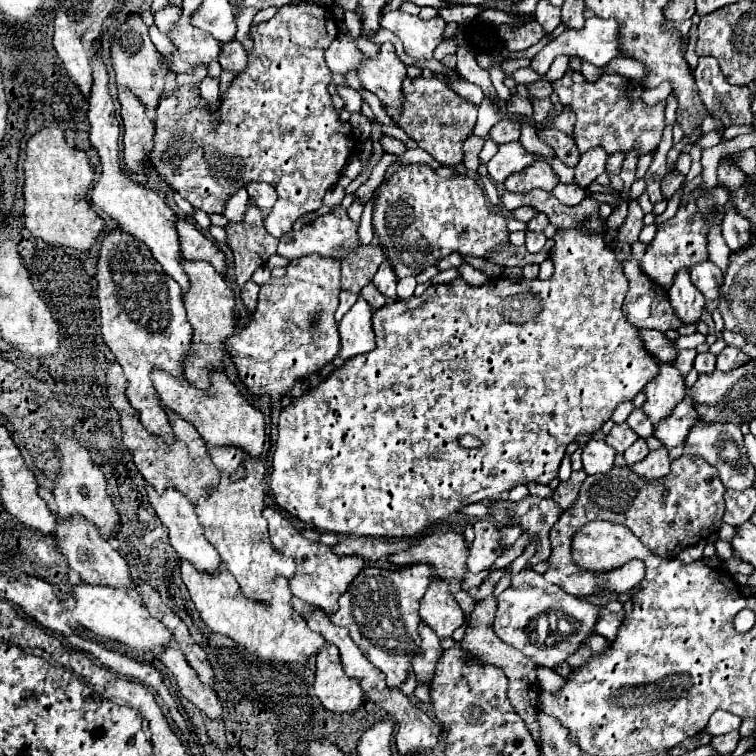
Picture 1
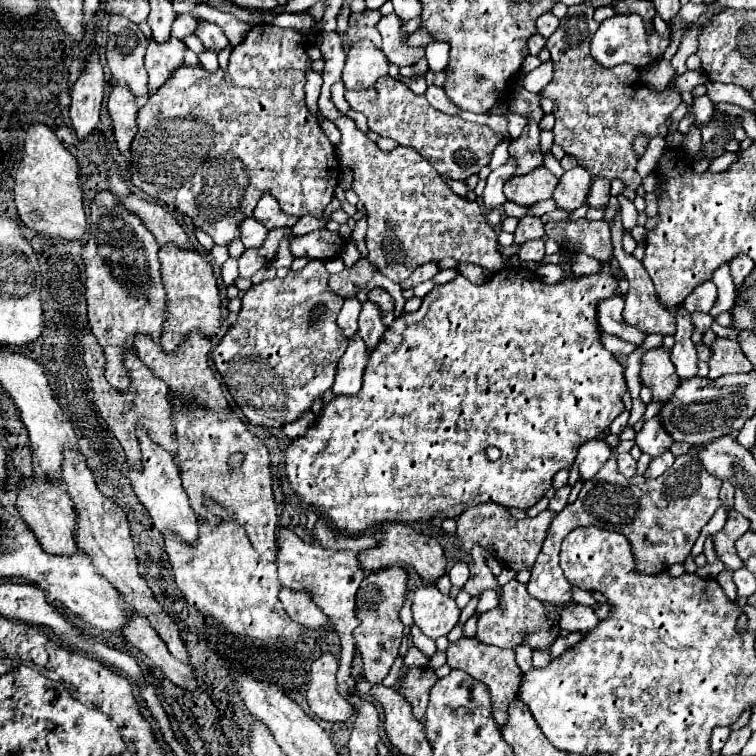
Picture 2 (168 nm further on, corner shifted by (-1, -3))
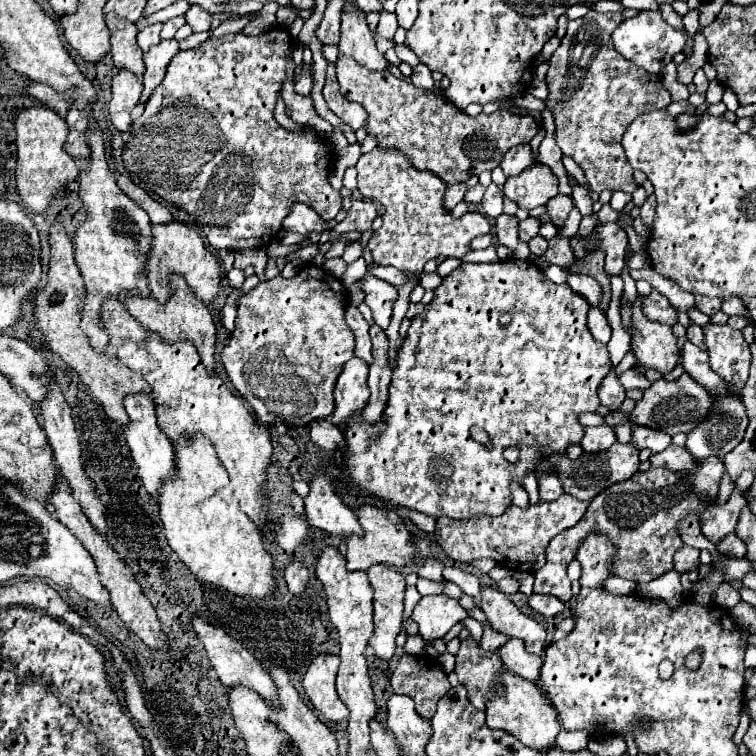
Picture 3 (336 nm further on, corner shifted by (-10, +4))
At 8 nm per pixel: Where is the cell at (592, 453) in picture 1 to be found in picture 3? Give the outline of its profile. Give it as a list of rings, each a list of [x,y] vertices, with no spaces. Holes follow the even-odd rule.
[[[600,425],[600,427],[586,427],[584,441],[580,445],[586,453],[600,453],[610,449],[614,443],[616,443],[614,429],[608,425]]]

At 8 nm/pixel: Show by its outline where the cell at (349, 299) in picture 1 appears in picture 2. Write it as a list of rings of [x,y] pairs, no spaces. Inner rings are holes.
[[[347,298],[339,312],[339,318],[337,318],[337,324],[341,326],[341,330],[347,338],[353,338],[357,332],[359,312],[361,312],[361,302],[357,298]]]

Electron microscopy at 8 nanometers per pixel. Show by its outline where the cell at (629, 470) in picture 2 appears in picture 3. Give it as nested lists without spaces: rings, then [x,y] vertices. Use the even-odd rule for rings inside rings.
[[[616,443],[616,445],[612,445],[612,449],[598,453],[598,455],[596,453],[582,453],[576,461],[570,461],[568,457],[560,457],[560,461],[550,461],[550,463],[554,465],[556,475],[562,481],[562,487],[566,493],[580,497],[582,501],[590,501],[596,493],[604,491],[608,485],[632,477],[638,471],[640,459],[638,459],[638,449],[634,445]]]

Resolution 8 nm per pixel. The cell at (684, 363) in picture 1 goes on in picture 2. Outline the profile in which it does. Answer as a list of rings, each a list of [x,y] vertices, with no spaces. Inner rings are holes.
[[[679,306],[679,314],[677,314],[677,332],[675,332],[675,346],[671,348],[671,360],[677,368],[677,374],[681,380],[693,378],[697,374],[697,352],[695,352],[695,344],[691,342],[691,332],[693,332],[693,324],[689,318],[689,312]]]

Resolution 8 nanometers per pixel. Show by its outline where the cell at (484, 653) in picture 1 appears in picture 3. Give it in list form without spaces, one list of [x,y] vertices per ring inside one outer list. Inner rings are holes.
[[[474,639],[462,641],[454,673],[458,681],[466,685],[468,699],[476,709],[484,709],[488,701],[504,693],[504,685],[500,683],[502,671],[506,671],[506,667],[498,651],[484,651]]]

